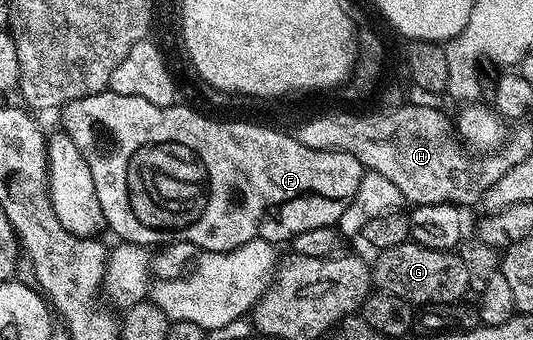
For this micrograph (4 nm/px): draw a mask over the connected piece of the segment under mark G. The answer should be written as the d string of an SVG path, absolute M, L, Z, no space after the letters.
M413 241L397 244L397 248L380 250L370 263L371 280L376 291L401 296L415 308L451 308L469 294L469 272L465 260L455 250L425 248Z

